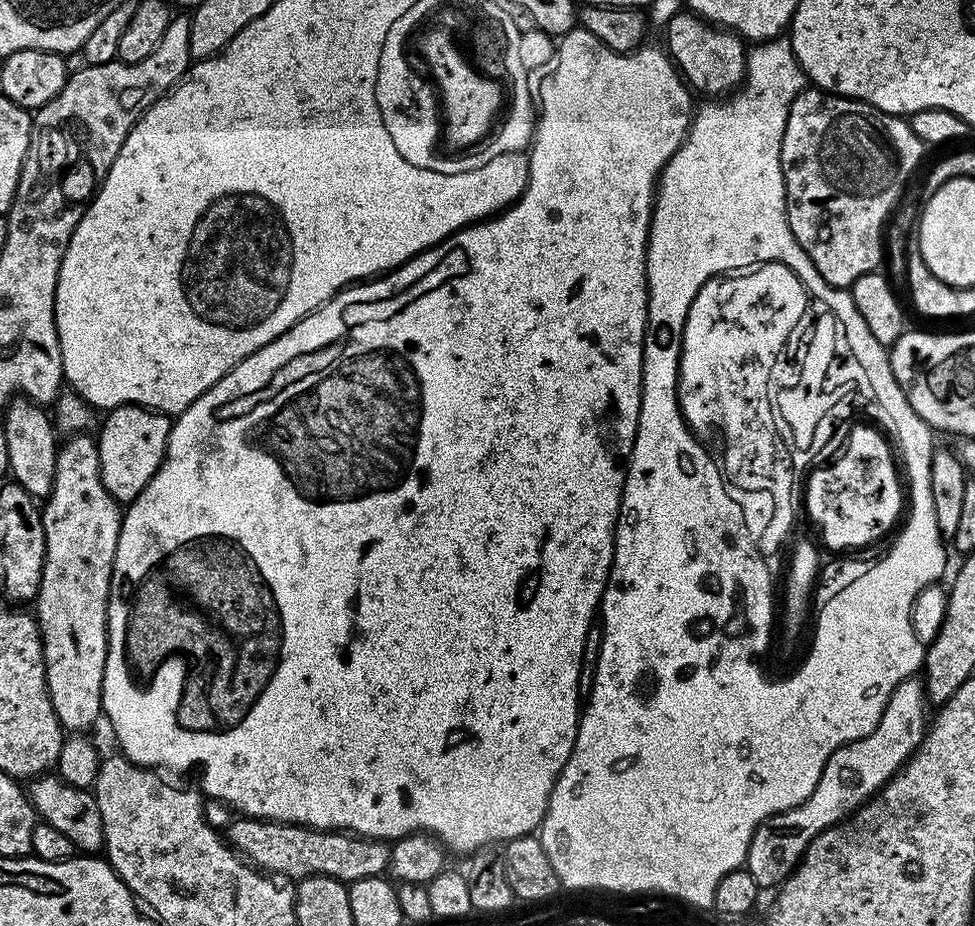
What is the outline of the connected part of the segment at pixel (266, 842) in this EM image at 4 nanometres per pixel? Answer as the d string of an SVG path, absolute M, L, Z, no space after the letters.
M237 815L232 818L226 829L226 843L259 871L285 881L292 880L288 882L325 876L350 885L362 878L384 876L390 862L390 847L385 841L370 840L367 836L349 834L343 830L279 824L276 820L259 820L253 816Z

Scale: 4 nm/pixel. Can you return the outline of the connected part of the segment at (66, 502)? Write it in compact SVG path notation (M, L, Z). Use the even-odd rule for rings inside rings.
M88 434L69 435L72 437L65 444L63 441L56 453L54 486L42 504L46 554L42 582L34 601L36 625L40 627L40 641L44 647L48 697L61 728L72 734L87 733L87 728L102 716L102 686L108 653L108 591L122 519L121 505L109 494L100 477L96 440L84 435Z

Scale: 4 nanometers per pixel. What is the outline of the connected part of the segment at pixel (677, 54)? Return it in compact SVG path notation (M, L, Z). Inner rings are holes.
M681 10L666 22L668 44L666 51L672 57L689 89L705 92L708 98L723 98L736 91L744 82L748 65L746 44L735 32L709 24L691 10Z

